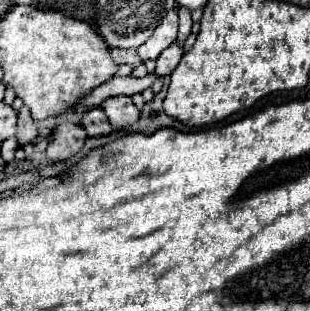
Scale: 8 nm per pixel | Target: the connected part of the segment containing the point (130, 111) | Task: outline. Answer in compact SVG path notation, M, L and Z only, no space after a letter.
M130 96L108 98L108 100L104 100L102 108L114 130L124 130L124 128L132 126L134 122L138 122L138 118L140 118L140 110L132 104Z

